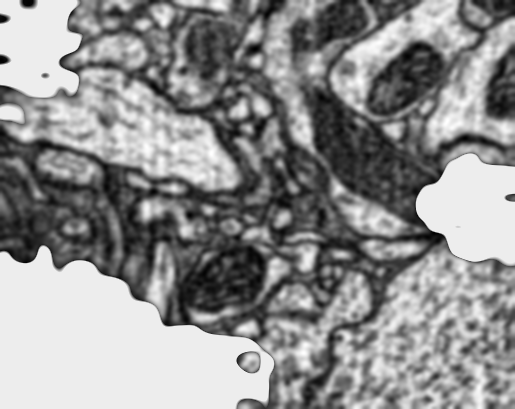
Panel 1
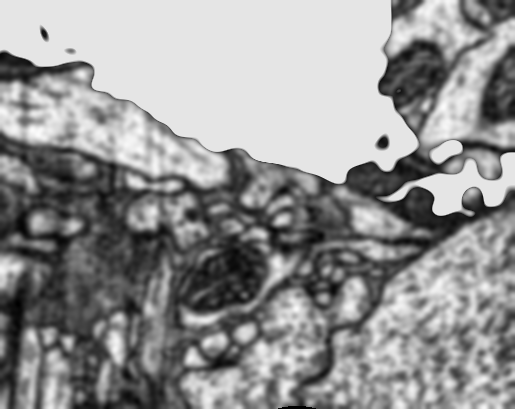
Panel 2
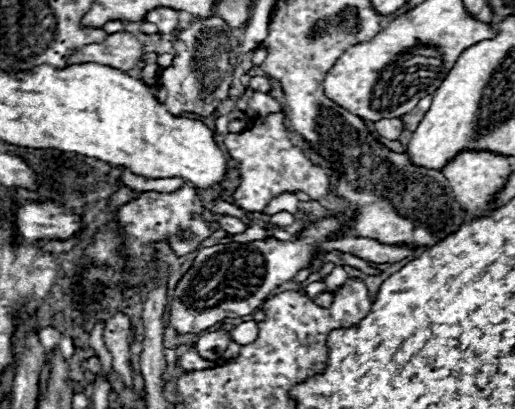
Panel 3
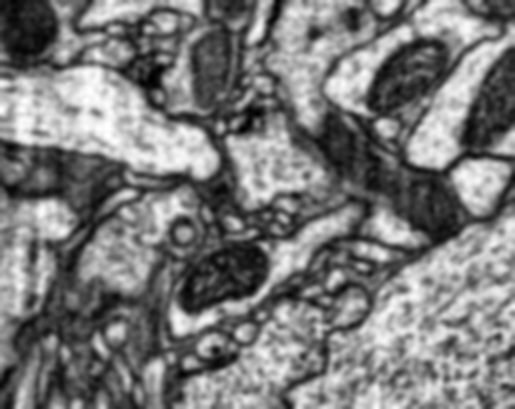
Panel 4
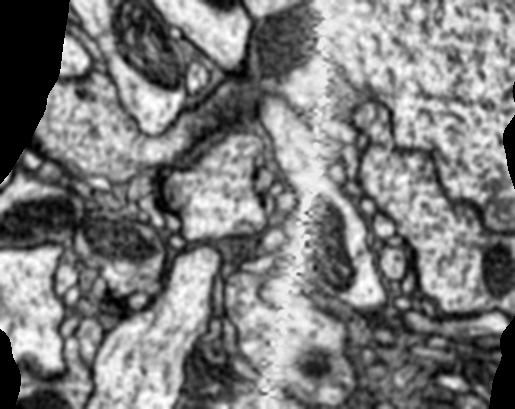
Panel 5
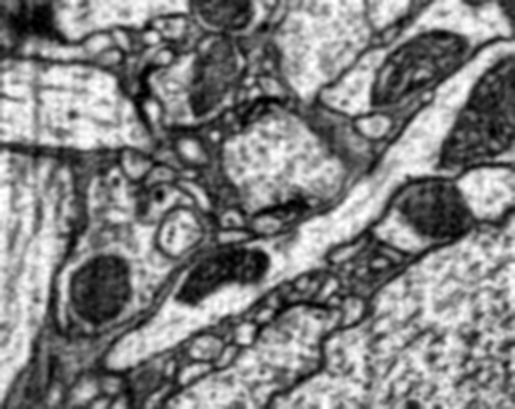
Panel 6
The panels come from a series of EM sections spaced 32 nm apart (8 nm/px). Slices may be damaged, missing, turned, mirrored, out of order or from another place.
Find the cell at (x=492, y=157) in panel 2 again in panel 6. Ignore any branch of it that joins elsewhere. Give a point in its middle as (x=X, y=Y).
(x=489, y=191)

